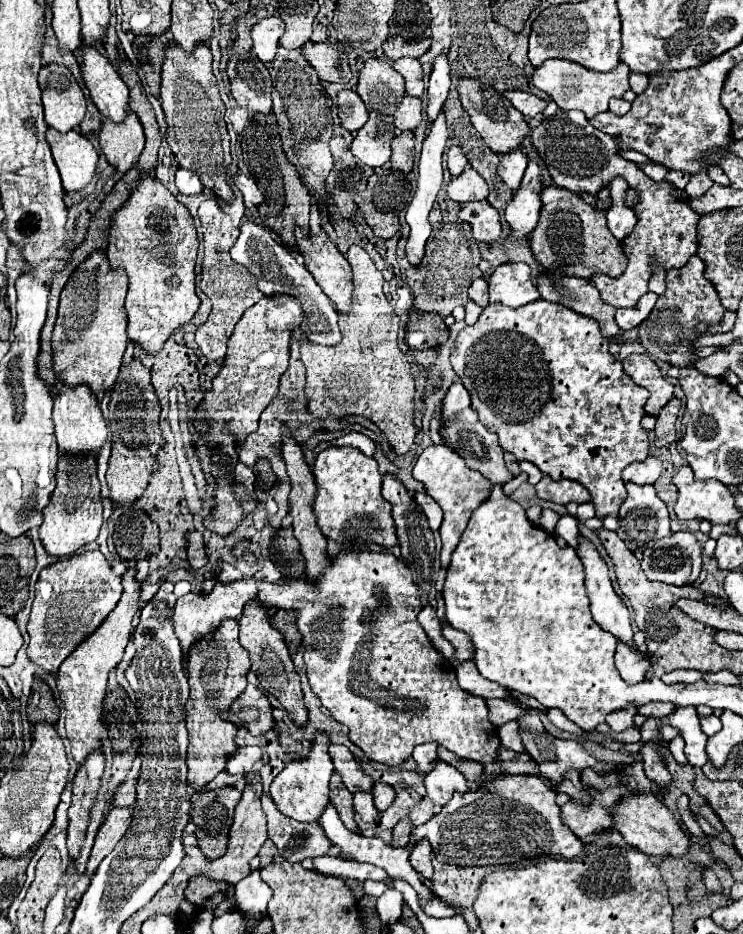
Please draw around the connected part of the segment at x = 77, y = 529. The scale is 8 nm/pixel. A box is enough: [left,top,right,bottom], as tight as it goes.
[40,455,102,555]

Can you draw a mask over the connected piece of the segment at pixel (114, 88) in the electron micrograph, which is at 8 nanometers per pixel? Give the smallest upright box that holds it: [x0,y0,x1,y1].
[80,41,128,123]

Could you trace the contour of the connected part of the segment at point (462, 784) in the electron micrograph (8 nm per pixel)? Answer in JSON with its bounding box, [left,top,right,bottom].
[424,761,468,805]

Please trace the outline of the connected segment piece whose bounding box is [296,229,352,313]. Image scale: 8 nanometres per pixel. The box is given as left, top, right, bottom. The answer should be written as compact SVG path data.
M296 229L296 251L304 257L304 267L312 273L312 277L316 279L320 289L332 299L336 309L340 313L348 313L350 311L350 303L352 303L352 269L346 263L344 255L328 239L326 231L320 231L318 235L312 235L312 233Z

